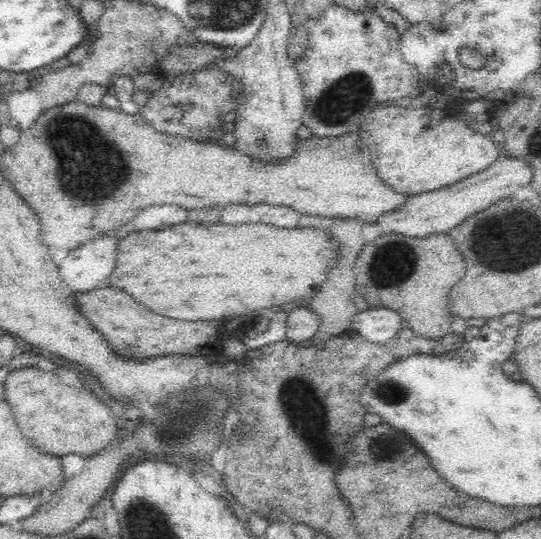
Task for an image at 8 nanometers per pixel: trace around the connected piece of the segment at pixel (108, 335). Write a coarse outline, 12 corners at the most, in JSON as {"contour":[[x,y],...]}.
{"contour":[[74,293],[123,360],[195,356],[217,321],[175,321],[129,293]]}

